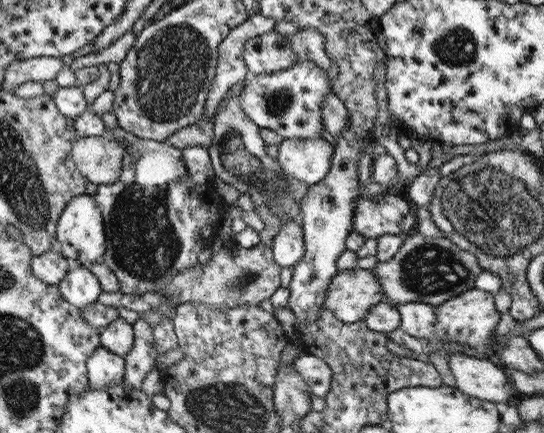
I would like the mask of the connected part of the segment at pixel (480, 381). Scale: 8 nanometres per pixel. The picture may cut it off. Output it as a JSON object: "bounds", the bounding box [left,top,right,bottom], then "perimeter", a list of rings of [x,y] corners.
{"bounds":[446,354,515,403],"perimeter":[[[464,354],[446,358],[455,380],[454,388],[470,397],[493,403],[505,403],[515,390],[512,383],[494,361],[479,360]]]}

